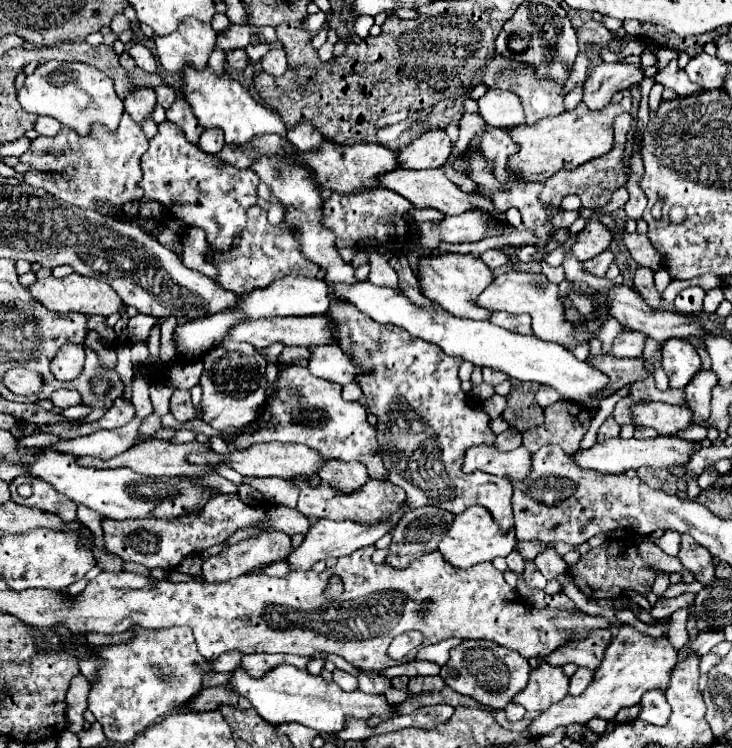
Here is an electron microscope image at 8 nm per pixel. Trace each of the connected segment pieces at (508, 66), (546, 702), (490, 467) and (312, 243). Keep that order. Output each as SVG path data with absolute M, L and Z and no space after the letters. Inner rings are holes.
M498 52L482 66L482 84L486 84L488 88L502 88L502 90L514 92L522 102L526 124L536 124L538 120L546 116L556 116L564 112L564 86L562 84L558 84L550 76L538 76L530 64L502 56Z
M540 662L540 666L530 672L530 680L524 692L518 692L512 702L522 704L526 710L544 712L550 704L566 698L568 684L570 680L564 676L562 668Z
M478 444L466 450L464 462L462 462L462 472L472 474L476 470L494 474L494 476L528 476L530 468L530 452L526 448L516 448L512 452L500 452L494 446L490 448L488 444Z
M260 156L260 160L256 160L256 164L252 164L252 170L258 174L258 178L262 182L266 182L272 188L272 196L276 196L286 206L288 212L286 212L284 222L296 230L296 238L300 242L302 254L326 270L328 284L336 284L336 282L356 284L358 280L354 278L352 264L346 264L338 256L332 232L328 232L320 222L322 200L320 200L320 190L316 188L316 182L312 180L312 172L308 172L308 168L304 168L300 164L292 164L292 158L280 158L280 156L274 156L274 158Z

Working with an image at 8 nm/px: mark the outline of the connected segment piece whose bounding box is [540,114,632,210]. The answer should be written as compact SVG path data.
M620 114L614 118L614 146L612 146L612 152L610 154L604 154L596 160L590 160L588 164L582 164L580 168L574 168L574 170L564 170L564 172L558 172L556 176L552 176L546 184L544 184L544 190L540 194L540 202L544 206L552 206L552 208L558 208L562 198L568 196L568 194L578 194L580 200L582 200L582 206L584 208L590 208L590 210L600 210L604 208L612 194L626 182L628 178L628 168L626 168L626 156L624 156L624 148L626 148L626 138L628 138L628 132L632 130L632 114Z

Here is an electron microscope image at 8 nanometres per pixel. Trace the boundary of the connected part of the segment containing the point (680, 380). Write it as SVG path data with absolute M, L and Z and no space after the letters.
M668 340L662 346L662 368L670 388L686 388L686 384L702 370L702 360L692 342Z

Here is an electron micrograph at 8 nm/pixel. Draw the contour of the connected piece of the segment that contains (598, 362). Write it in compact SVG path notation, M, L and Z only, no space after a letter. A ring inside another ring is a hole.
M612 354L606 356L588 356L588 364L592 368L598 368L602 374L610 378L604 390L596 394L598 400L608 398L616 390L620 390L624 384L644 380L648 374L644 370L644 362L640 358L616 358Z

